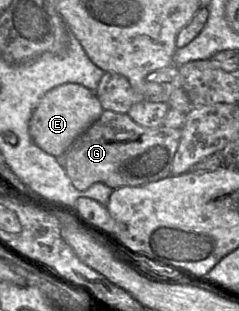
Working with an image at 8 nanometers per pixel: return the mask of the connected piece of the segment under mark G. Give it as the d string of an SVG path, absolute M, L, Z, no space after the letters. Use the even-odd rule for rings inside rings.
M103 110L100 118L95 123L93 123L85 132L80 134L65 152L65 171L71 179L74 187L80 191L87 190L96 182L102 182L114 190L124 186L141 186L150 182L158 181L171 174L171 165L179 146L181 133L181 128L168 128L162 125L154 128L144 127L135 123L128 114L117 113L110 110Z

